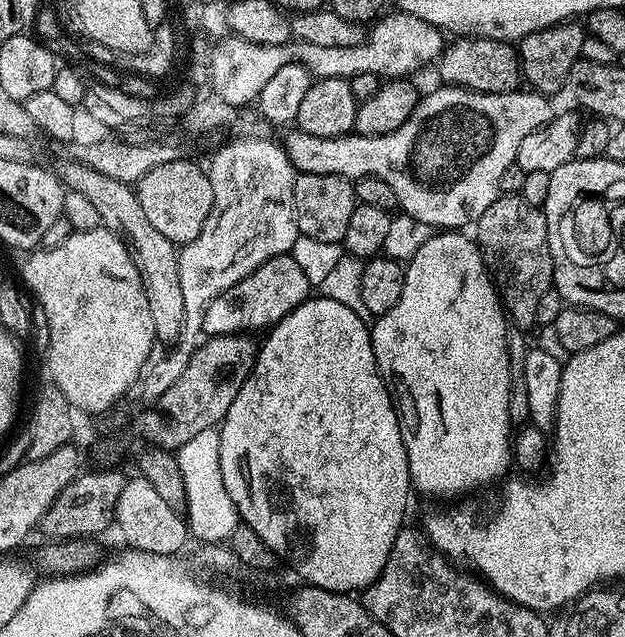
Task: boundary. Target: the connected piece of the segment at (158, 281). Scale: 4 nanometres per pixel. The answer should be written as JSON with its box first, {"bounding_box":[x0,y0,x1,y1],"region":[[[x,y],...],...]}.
{"bounding_box":[59,160,185,343],"region":[[[73,160],[70,163],[70,166],[59,170],[62,183],[68,189],[81,193],[98,210],[101,226],[121,239],[129,249],[129,255],[143,284],[143,292],[147,296],[151,324],[155,324],[155,339],[158,343],[176,343],[181,337],[181,329],[185,327],[183,292],[179,289],[178,247],[147,221],[147,216],[139,205],[137,191],[130,183],[111,180],[109,176],[103,176],[103,172],[95,172],[82,162]]]}

